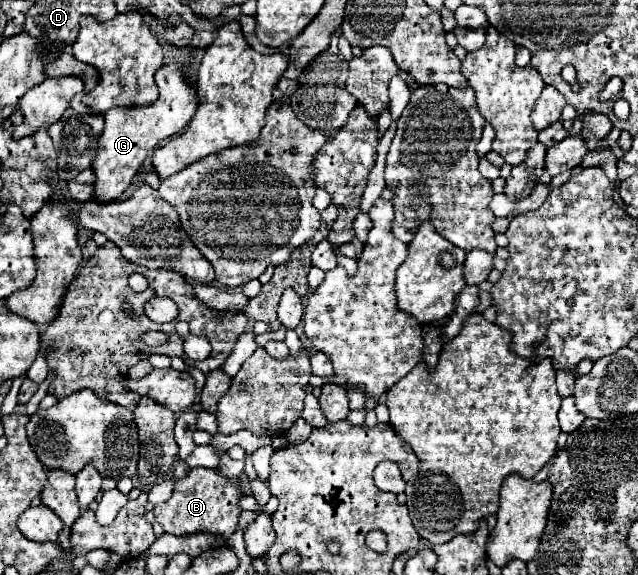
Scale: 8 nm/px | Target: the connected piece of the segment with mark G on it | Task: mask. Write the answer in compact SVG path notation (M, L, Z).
M167 64L155 74L155 84L159 88L159 98L151 106L135 106L135 110L109 110L105 114L105 128L97 140L97 156L91 164L95 172L93 180L93 200L107 204L117 200L127 186L133 182L137 170L143 166L145 158L163 140L181 134L197 110L197 92L183 78L181 64Z

